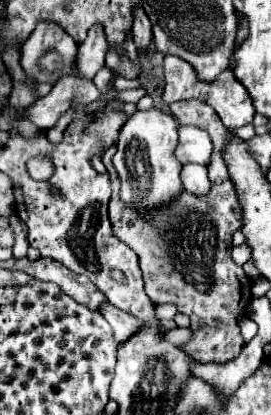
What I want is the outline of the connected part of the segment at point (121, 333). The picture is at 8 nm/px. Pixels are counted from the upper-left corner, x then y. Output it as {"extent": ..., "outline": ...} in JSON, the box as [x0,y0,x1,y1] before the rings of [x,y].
{"extent":[100,301,138,341],"outline":[[[106,301],[100,309],[102,309],[102,315],[106,317],[106,321],[112,325],[114,335],[116,335],[118,341],[124,341],[126,337],[130,337],[130,333],[132,333],[134,329],[138,329],[138,321],[134,321],[134,317],[130,317],[130,315],[124,313],[122,309],[114,307],[112,303]]]}

